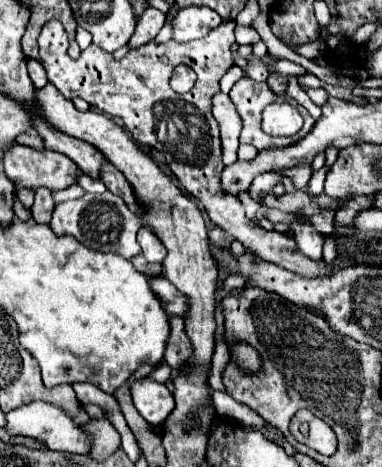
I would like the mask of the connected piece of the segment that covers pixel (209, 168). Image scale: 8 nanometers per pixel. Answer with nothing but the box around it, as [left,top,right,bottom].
[38,21,330,277]

